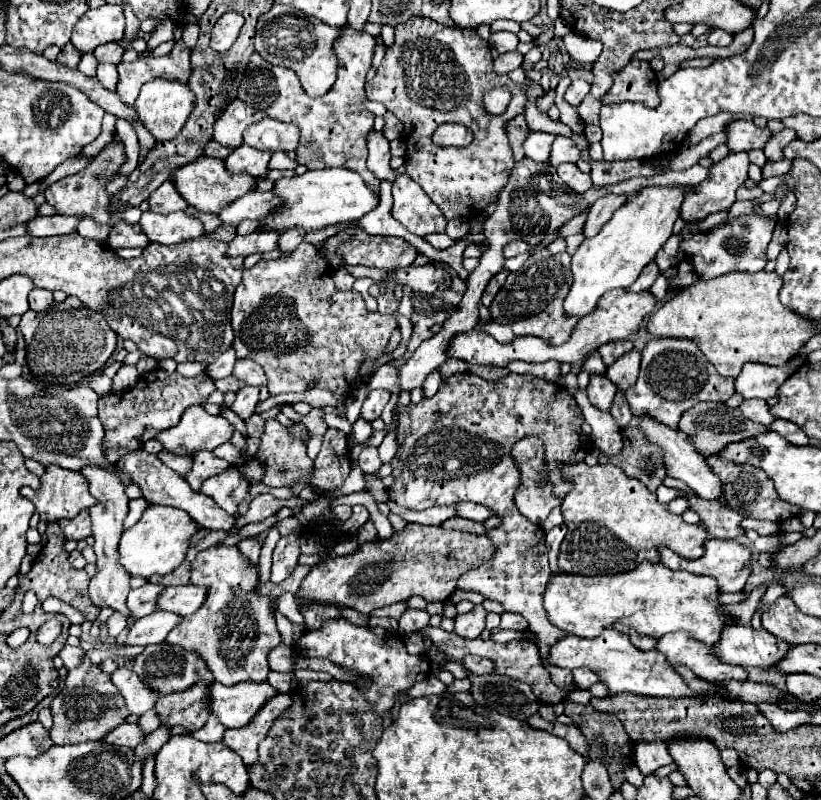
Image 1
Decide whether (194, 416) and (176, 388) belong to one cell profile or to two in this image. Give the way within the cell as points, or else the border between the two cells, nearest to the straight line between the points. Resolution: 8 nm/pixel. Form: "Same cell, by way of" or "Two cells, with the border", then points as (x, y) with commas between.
Two cells, with the border (156, 439), (161, 431), (170, 430), (171, 427), (178, 425), (183, 413), (189, 407), (193, 405), (203, 406)

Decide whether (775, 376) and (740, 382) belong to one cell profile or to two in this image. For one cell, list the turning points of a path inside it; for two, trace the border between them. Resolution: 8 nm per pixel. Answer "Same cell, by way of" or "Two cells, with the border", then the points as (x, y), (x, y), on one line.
Same cell, by way of (758, 376)

